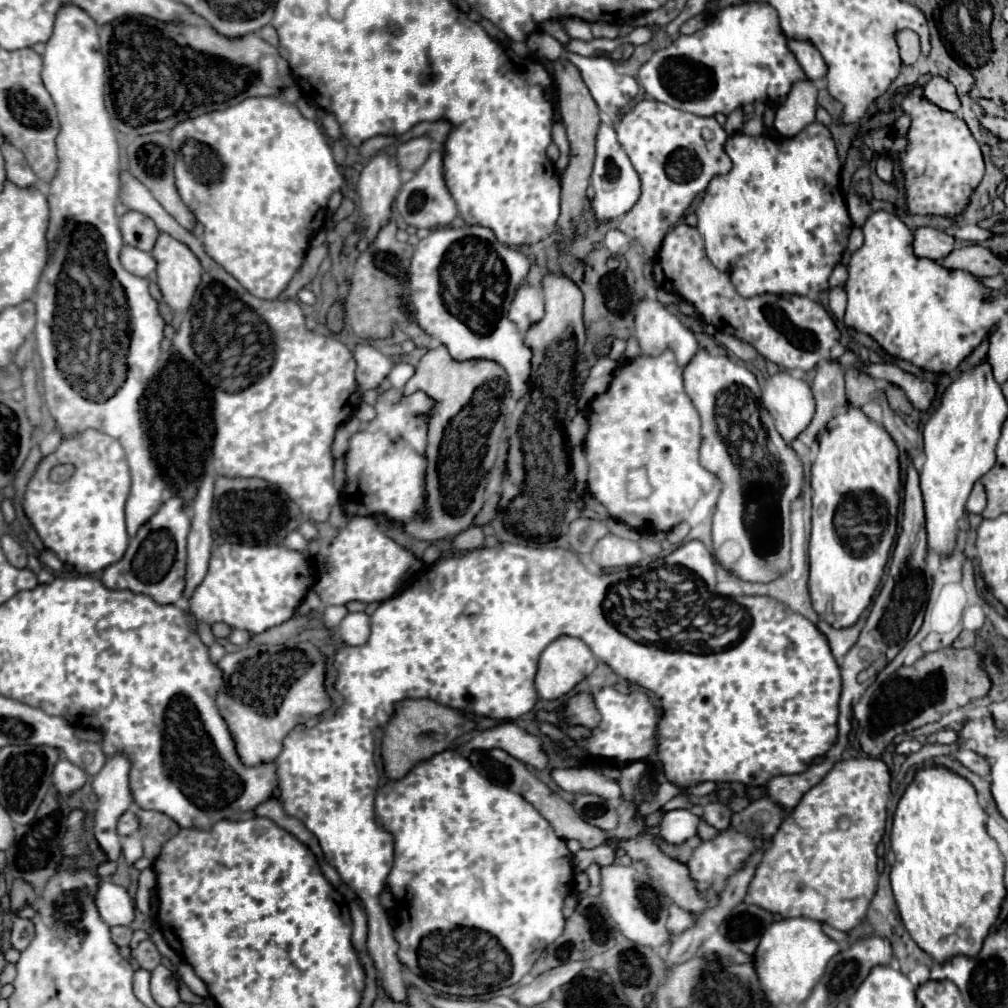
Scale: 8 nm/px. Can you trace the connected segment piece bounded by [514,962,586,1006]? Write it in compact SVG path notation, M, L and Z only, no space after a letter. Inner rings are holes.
M566 962L558 968L552 968L544 974L540 974L532 984L520 986L514 992L514 998L524 1006L534 1006L538 1002L546 1002L546 1000L550 1000L554 990L572 982L584 968L586 968L586 962Z

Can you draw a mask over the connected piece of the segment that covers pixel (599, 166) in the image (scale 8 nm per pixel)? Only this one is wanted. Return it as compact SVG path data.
M600 124L598 134L596 134L596 162L594 162L590 184L592 184L594 192L596 192L596 196L592 200L592 208L596 212L596 218L602 220L602 222L618 218L624 212L628 212L636 204L636 200L640 196L638 172L634 170L626 150L618 144L614 128L608 126L608 124Z

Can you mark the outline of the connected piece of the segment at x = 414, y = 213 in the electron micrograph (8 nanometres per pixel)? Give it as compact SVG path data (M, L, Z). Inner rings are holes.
M438 148L430 152L426 164L408 180L402 184L398 196L396 196L396 208L406 224L412 224L416 228L436 228L436 226L448 226L456 216L456 202L452 194L446 188L444 180L444 148Z

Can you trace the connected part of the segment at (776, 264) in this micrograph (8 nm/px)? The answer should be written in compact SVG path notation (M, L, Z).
M812 122L802 132L798 132L796 136L786 138L786 140L778 140L778 142L770 136L748 136L744 132L736 132L726 140L724 150L732 160L732 168L730 168L728 174L720 174L720 176L714 176L710 180L704 198L696 208L696 216L698 216L698 226L696 228L698 228L698 232L702 234L702 238L706 242L706 254L710 258L710 262L720 272L728 272L728 268L730 268L730 280L732 280L734 288L738 290L738 294L742 294L746 298L756 296L756 294L766 294L766 292L768 294L800 294L800 296L806 296L806 294L818 294L822 290L826 290L828 288L828 276L830 276L832 268L840 262L842 252L846 248L846 242L848 242L848 234L852 230L852 220L850 220L844 196L840 192L842 164L838 160L838 150L836 150L836 144L834 144L834 138L832 138L830 130L824 124Z

